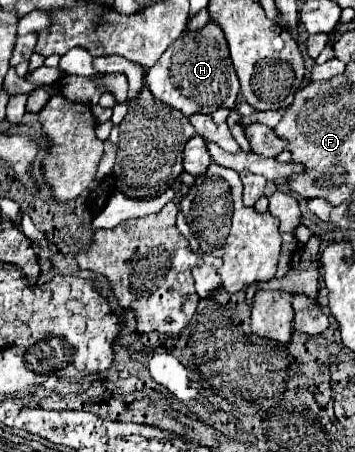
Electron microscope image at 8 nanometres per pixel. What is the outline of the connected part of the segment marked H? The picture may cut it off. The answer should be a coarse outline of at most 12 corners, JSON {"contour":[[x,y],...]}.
{"contour":[[214,22],[184,34],[144,76],[156,100],[212,114],[240,92]]}

